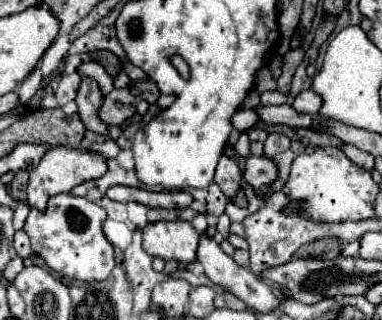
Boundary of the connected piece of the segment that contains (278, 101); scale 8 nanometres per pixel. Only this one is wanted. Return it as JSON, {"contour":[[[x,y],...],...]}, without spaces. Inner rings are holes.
{"contour":[[[277,90],[266,91],[260,95],[260,105],[282,105],[287,103],[288,98],[288,94],[283,94]]]}

